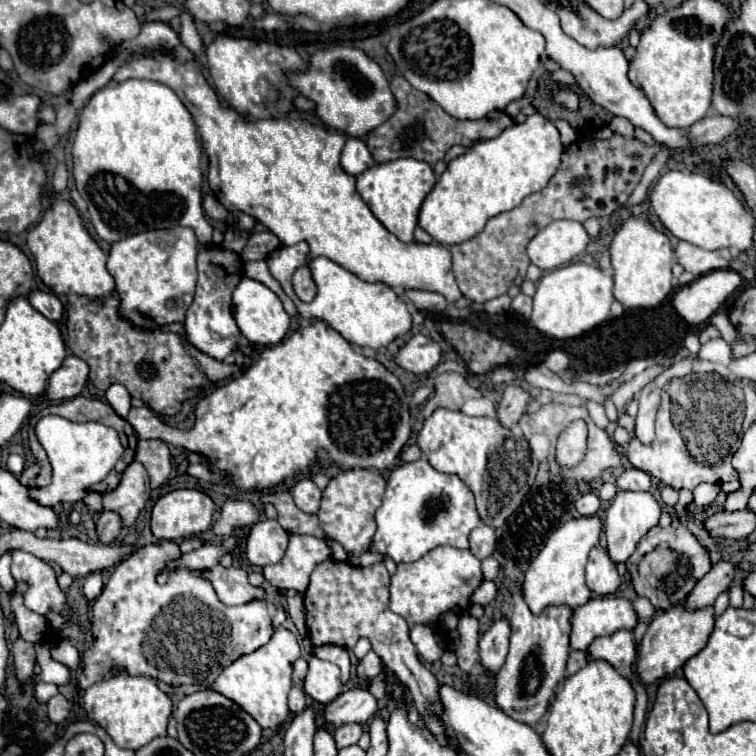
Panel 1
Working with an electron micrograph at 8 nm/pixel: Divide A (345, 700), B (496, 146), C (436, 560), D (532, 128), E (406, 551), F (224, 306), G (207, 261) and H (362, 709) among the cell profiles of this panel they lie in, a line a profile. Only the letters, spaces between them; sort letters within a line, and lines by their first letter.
A H
B D
C
E
F G

